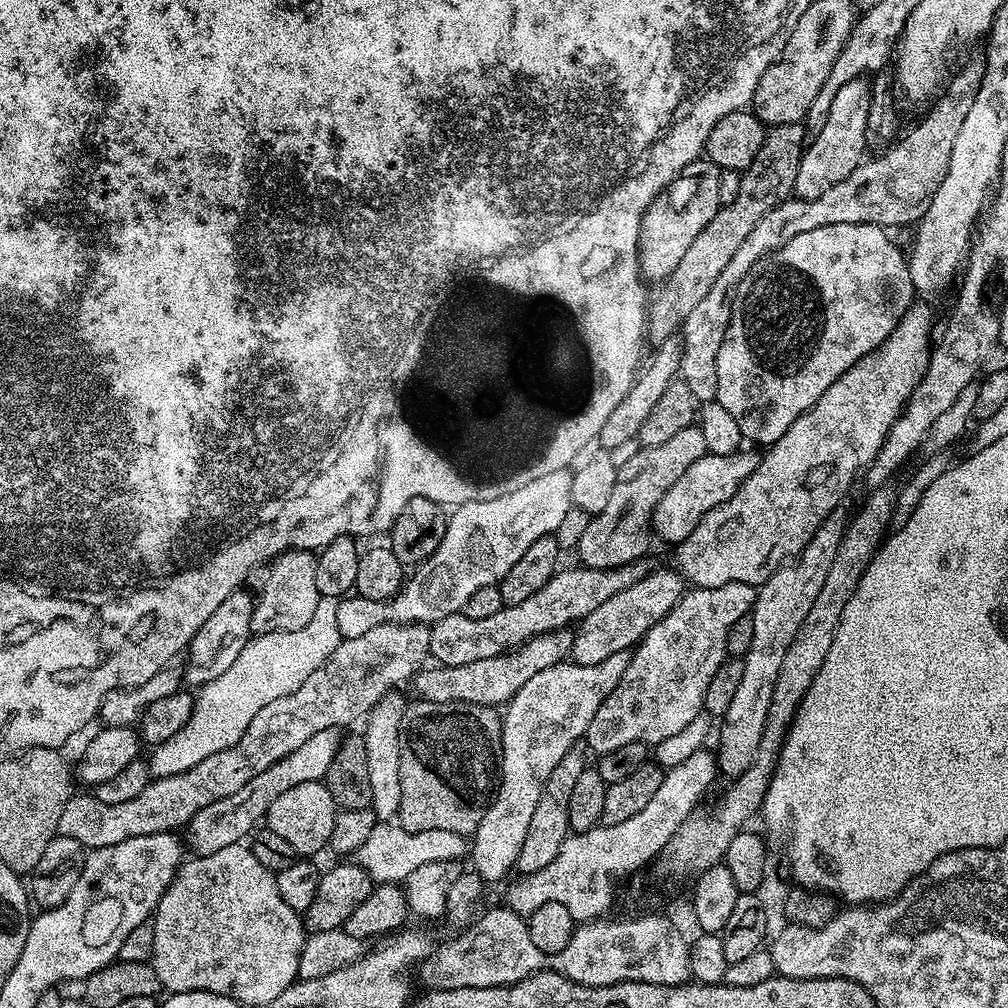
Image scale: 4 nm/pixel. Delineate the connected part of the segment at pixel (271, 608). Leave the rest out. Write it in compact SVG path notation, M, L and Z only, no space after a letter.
M293 547L276 557L270 565L271 577L265 588L255 597L253 617L250 618L250 626L257 636L289 632L306 626L306 622L314 618L314 610L318 610L318 602L321 598L314 579L316 556L311 551Z

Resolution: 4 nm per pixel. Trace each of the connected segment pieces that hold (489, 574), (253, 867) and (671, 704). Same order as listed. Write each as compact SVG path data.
M554 470L554 474L542 474L542 478L534 478L534 482L526 482L526 486L521 486L519 490L514 490L514 494L502 494L502 498L490 498L489 500L479 500L478 502L466 502L459 505L455 509L456 513L448 516L448 525L446 526L446 534L442 538L442 542L438 546L438 550L434 550L434 554L430 554L430 558L426 558L415 569L416 572L405 579L400 590L392 596L391 600L375 600L374 598L362 598L355 594L349 594L337 603L336 613L338 614L338 630L343 639L359 638L362 634L367 634L370 630L374 630L374 626L382 626L383 624L427 624L429 626L436 624L442 618L446 618L455 612L463 612L466 602L470 602L478 590L482 590L482 586L490 586L491 584L499 585L500 579L504 577L510 570L510 566L514 566L514 562L518 562L518 558L522 558L522 554L526 554L526 550L530 550L530 546L534 546L534 542L538 542L538 538L553 534L561 525L562 518L566 512L574 507L571 496L573 473L568 470Z
M243 843L222 846L214 854L193 855L191 859L181 863L152 920L154 946L150 963L158 974L161 989L169 993L206 990L226 994L226 998L234 998L242 1006L274 1002L282 990L298 979L298 958L306 939L301 913L286 906L282 894L278 894L276 873L262 866L251 847Z
M730 582L717 588L693 587L685 591L680 601L631 649L632 657L630 666L626 666L626 674L622 674L618 686L614 686L606 702L598 706L594 722L590 722L587 747L592 747L596 754L603 754L630 742L655 746L690 726L690 722L704 712L706 686L710 686L710 678L714 678L718 666L722 666L728 656L730 626L734 626L738 618L749 615L755 601L756 588L746 582Z

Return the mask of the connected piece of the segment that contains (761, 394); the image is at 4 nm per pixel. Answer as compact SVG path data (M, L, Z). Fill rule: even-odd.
M827 224L818 226L818 230L806 230L806 234L798 234L798 238L790 238L786 246L774 250L769 256L757 264L747 278L738 286L736 299L732 301L732 317L726 330L726 338L722 342L722 350L718 350L718 394L715 403L722 406L738 422L738 430L745 441L753 440L756 444L770 446L798 422L798 418L806 410L810 410L854 366L863 356L869 356L875 348L898 326L898 322L908 312L914 303L914 289L910 282L908 256L900 253L900 248L891 240L889 233L876 224Z

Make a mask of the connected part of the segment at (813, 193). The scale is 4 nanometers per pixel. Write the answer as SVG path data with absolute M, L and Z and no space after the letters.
M861 78L846 82L846 86L834 94L830 110L823 113L824 125L817 130L813 140L811 137L798 166L795 195L799 199L813 200L818 198L818 194L826 194L826 190L838 186L838 182L842 182L865 159L866 120L873 92L866 81L867 79Z

